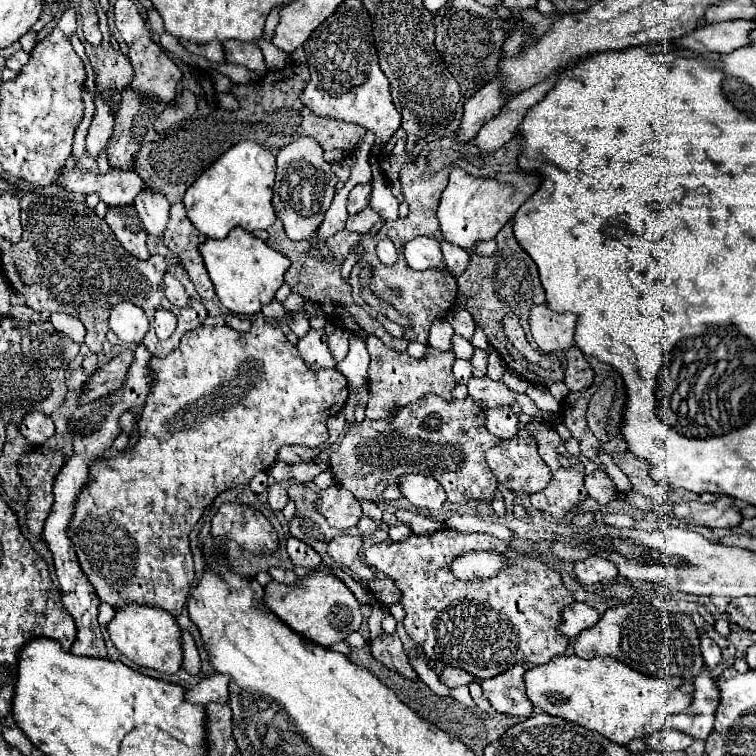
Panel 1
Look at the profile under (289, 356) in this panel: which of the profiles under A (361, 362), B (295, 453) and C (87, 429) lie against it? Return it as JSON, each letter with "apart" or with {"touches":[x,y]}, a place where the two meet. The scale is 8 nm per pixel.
{"A":{"touches":[344,376]},"B":{"touches":[297,444]},"C":{"touches":[72,540]}}

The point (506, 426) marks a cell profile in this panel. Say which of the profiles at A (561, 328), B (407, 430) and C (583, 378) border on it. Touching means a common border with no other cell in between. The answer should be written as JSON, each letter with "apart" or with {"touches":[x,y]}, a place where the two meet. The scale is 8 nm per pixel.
{"A":"apart","B":{"touches":[488,429]},"C":"apart"}

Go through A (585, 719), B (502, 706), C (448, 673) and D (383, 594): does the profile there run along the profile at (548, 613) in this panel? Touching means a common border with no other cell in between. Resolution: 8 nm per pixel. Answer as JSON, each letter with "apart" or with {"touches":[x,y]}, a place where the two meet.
{"A":{"touches":[548,661]},"B":{"touches":[506,670]},"C":{"touches":[464,670]},"D":{"touches":[393,580]}}

